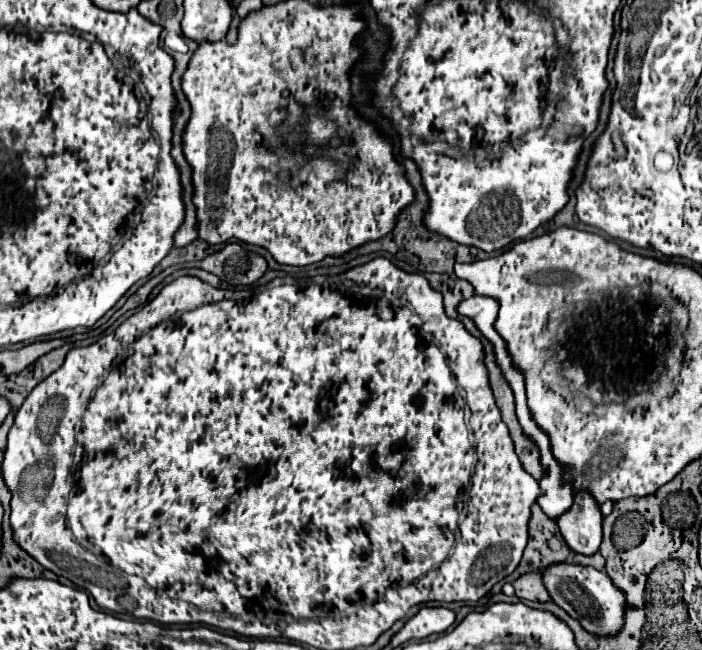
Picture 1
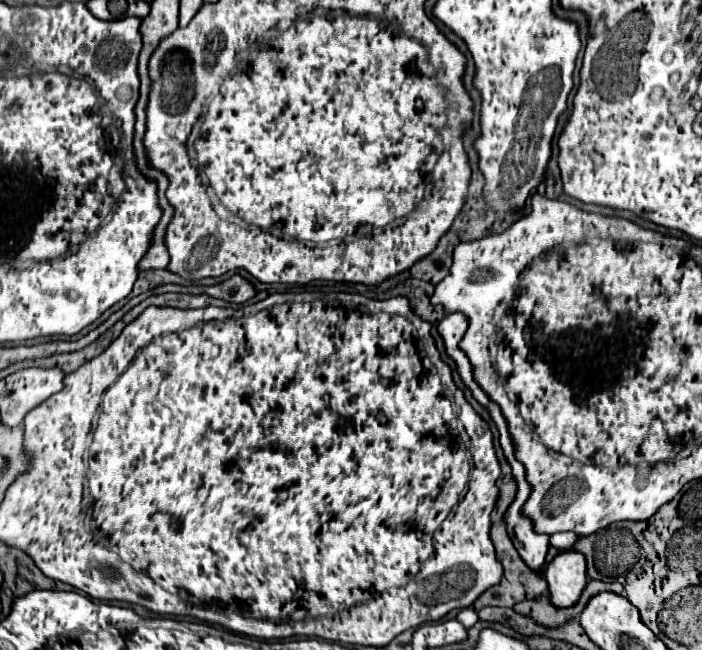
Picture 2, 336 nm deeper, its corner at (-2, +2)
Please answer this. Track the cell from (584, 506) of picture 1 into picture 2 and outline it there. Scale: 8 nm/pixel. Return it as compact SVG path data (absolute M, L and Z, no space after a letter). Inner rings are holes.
M577 550L559 552L545 568L551 602L555 606L571 606L579 600L587 584L587 562Z

